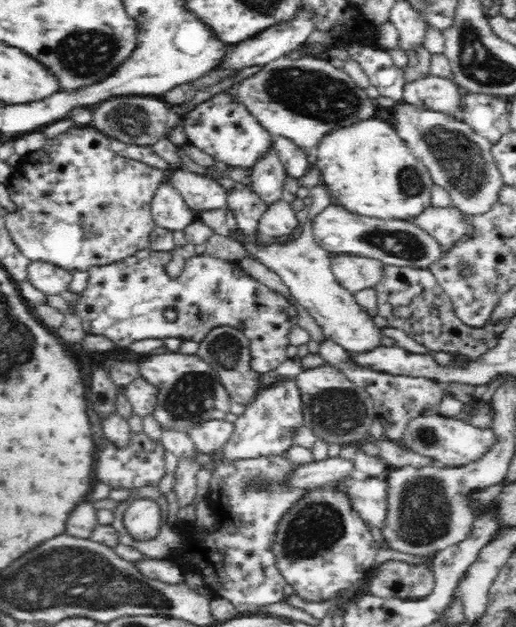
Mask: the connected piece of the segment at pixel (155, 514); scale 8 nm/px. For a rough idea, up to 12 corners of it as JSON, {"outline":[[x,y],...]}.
{"outline":[[136,498],[122,512],[130,538],[158,536],[162,514],[154,500]]}

